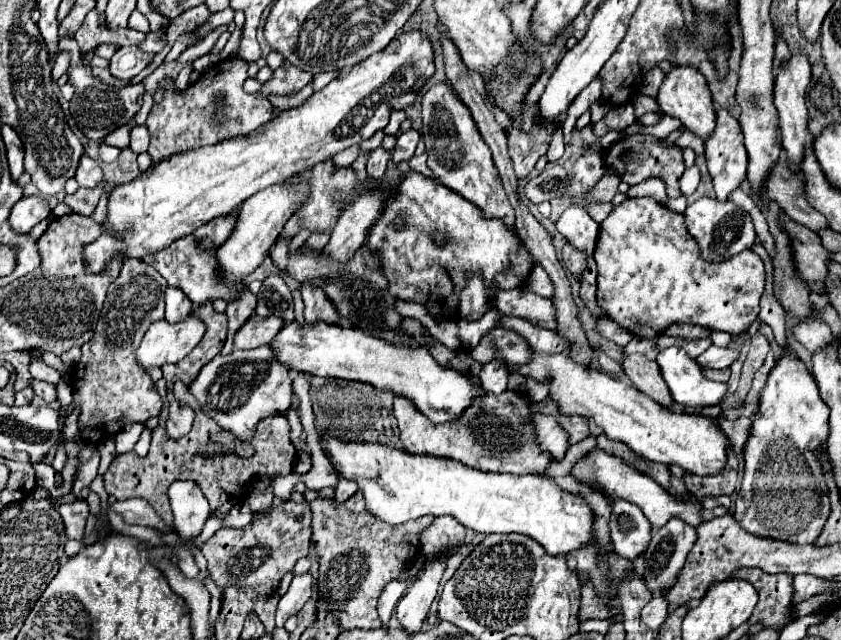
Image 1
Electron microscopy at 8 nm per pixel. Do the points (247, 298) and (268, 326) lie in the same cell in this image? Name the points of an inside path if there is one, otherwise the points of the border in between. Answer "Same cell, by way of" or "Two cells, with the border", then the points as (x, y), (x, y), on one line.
Two cells, with the border (234, 350), (234, 338), (237, 334), (237, 331), (241, 329), (241, 327), (254, 314), (256, 314)

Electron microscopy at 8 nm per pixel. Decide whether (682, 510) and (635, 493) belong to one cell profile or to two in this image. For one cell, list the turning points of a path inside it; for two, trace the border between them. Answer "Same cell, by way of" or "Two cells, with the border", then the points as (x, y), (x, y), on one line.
Same cell, by way of (658, 506)

